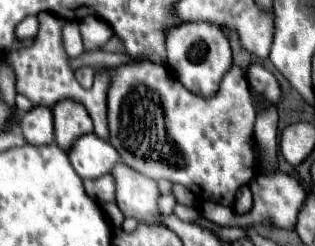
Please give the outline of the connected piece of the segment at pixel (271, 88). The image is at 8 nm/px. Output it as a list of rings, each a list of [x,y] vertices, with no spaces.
[[[250,63],[246,77],[250,81],[250,85],[254,87],[256,93],[260,93],[262,97],[266,97],[270,103],[280,103],[282,99],[282,87],[278,83],[278,79],[274,77],[274,73],[270,69],[266,69],[260,63]]]

